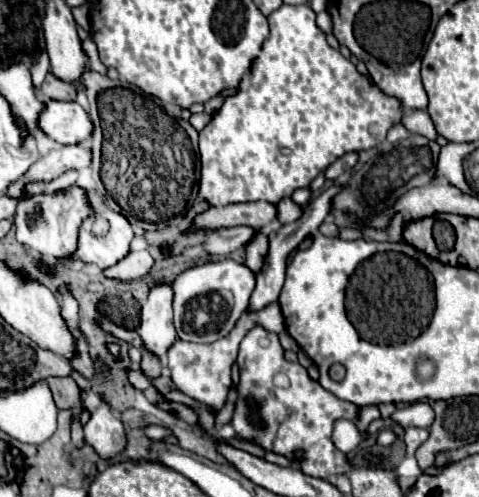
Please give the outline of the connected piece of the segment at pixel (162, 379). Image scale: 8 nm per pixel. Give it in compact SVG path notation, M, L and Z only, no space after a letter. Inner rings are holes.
M157 376L157 378L151 378L151 382L153 382L153 386L155 386L155 390L159 394L167 394L169 390L175 388L175 384L173 384L173 380L169 376Z

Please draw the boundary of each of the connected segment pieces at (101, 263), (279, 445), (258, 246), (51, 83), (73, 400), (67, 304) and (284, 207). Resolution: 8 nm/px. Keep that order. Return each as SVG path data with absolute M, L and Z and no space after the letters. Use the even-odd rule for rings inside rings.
M113 210L93 214L79 226L77 248L73 254L67 256L67 262L79 260L83 264L95 264L101 270L105 270L129 254L133 236L135 236L133 228L125 220L125 216L121 216ZM99 218L103 218L107 222L107 228L103 230L103 234L93 234L95 222Z
M253 326L241 340L237 366L237 402L231 418L237 440L249 440L259 444L263 450L281 454L309 476L329 478L347 474L351 470L347 456L333 446L331 430L333 422L339 418L355 422L359 418L359 406L339 400L317 380L311 380L299 362L285 360L285 350L279 344L279 336L263 326ZM279 372L287 374L291 382L289 388L277 388L273 384L273 376ZM297 452L301 452L299 458L295 456Z
M257 234L257 238L253 238L253 242L247 246L247 258L245 258L243 264L245 264L253 274L259 274L261 268L263 268L267 250L269 250L267 236L265 236L265 234Z
M51 72L47 74L47 78L45 78L45 82L43 82L41 94L43 94L45 98L51 98L51 100L65 100L65 102L71 102L71 100L77 98L75 86L69 86L67 82L61 82L61 80L55 78Z
M53 378L53 382L47 384L59 410L73 410L81 404L81 390L77 390L77 384L69 382L69 378Z
M63 292L59 302L61 302L61 316L65 318L65 322L69 322L69 330L73 330L73 334L77 334L77 342L81 342L83 336L77 330L77 302L75 302L75 298L69 292Z
M285 198L285 200L281 200L281 202L277 204L277 220L279 220L281 224L291 224L291 222L299 220L301 214L303 214L303 210L301 210L297 204L289 202L289 198Z

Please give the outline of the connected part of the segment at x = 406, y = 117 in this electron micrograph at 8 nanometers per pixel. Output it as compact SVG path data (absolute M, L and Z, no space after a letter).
M405 110L401 124L411 132L411 134L421 134L425 138L437 138L435 126L425 110Z

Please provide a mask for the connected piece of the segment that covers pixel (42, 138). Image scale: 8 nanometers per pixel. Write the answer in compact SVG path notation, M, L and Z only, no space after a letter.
M39 128L36 131L36 139L42 156L17 182L9 184L7 188L9 198L21 198L29 182L49 182L67 170L73 170L73 168L83 170L91 166L90 139L76 144L77 146L61 146L58 142L47 138Z

